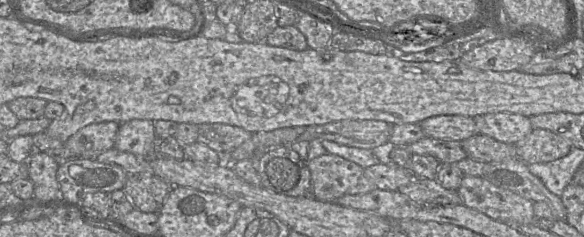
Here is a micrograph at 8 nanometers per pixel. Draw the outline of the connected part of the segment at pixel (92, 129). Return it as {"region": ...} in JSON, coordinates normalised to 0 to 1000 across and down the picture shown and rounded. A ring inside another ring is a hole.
{"region":[[[185,511],[139,540],[104,608],[99,671],[161,671],[171,646],[195,624],[204,536],[205,519]]]}

